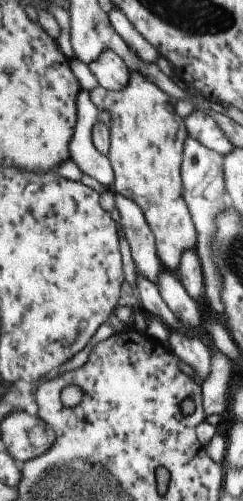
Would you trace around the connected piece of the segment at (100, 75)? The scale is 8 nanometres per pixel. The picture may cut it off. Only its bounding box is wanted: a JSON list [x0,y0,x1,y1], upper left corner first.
[87,49,128,92]

